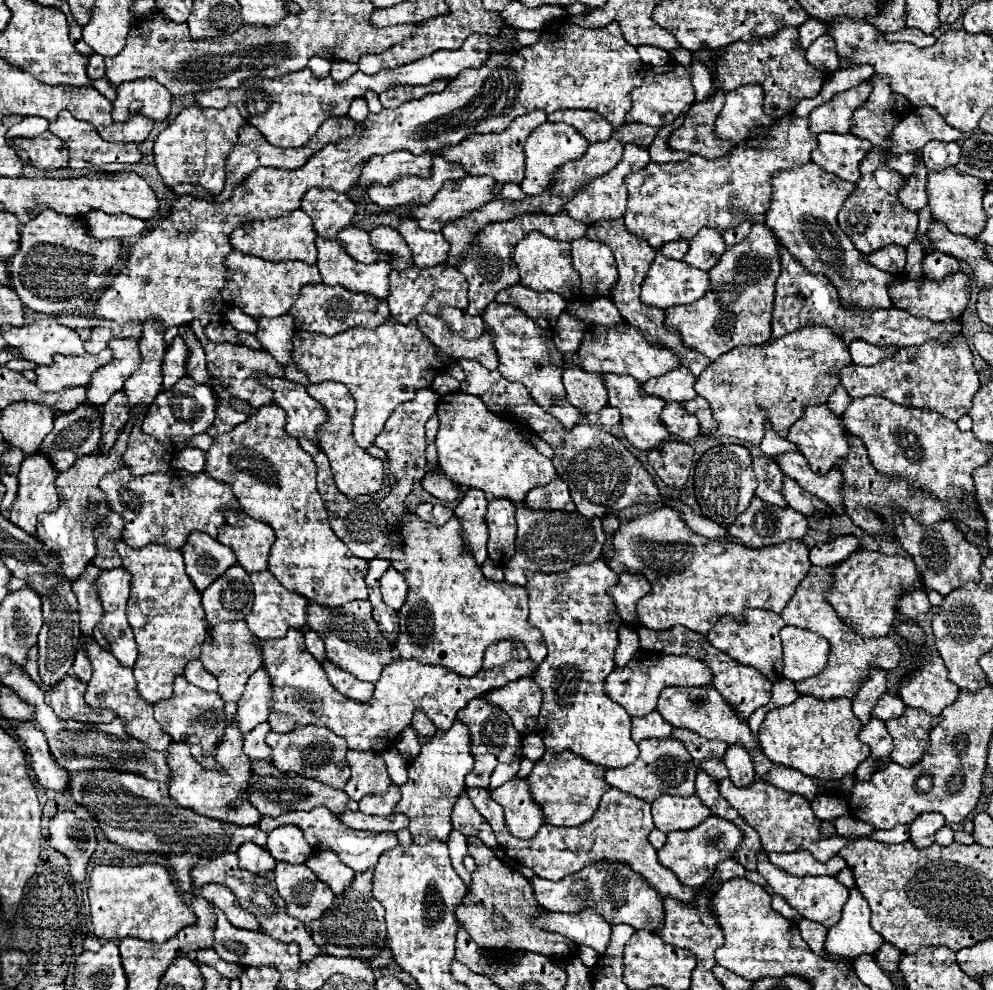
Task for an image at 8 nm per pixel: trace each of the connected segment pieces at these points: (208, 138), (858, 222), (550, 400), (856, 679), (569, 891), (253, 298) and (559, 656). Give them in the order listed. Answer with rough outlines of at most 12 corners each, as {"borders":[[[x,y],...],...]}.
{"borders":[[[188,107],[154,141],[166,185],[220,195],[244,125],[236,107]],[[874,147],[838,213],[860,253],[906,247],[918,229],[904,177]],[[482,311],[498,371],[522,383],[564,427],[582,421],[566,399],[552,337],[524,311]],[[812,567],[780,613],[824,635],[828,665],[800,695],[854,695],[870,667],[894,669],[892,637],[864,639],[826,603],[832,567]],[[624,863],[556,883],[534,877],[548,911],[590,907],[610,925],[656,933],[664,905]],[[230,251],[222,299],[250,317],[288,313],[316,265]],[[602,559],[526,571],[546,751],[638,755],[604,695],[622,623]]]}

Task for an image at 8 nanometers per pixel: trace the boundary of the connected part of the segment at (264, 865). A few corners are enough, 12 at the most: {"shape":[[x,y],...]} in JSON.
{"shape":[[254,843],[238,849],[240,869],[262,875],[276,867],[276,859]]}

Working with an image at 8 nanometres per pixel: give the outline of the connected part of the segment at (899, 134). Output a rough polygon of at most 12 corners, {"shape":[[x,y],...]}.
{"shape":[[932,109],[906,115],[892,133],[892,155],[914,153],[930,139],[960,141]]}

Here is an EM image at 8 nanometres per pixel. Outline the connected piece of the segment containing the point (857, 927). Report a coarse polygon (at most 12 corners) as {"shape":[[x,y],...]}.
{"shape":[[860,891],[828,929],[828,955],[856,959],[884,939],[870,927],[870,907]]}

